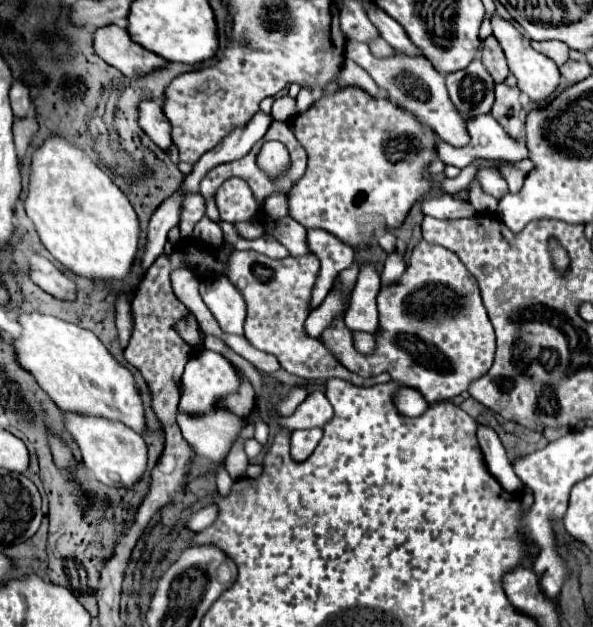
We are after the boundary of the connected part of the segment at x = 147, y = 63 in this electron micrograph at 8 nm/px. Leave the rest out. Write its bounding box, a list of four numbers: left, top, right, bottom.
[93,24,167,76]

